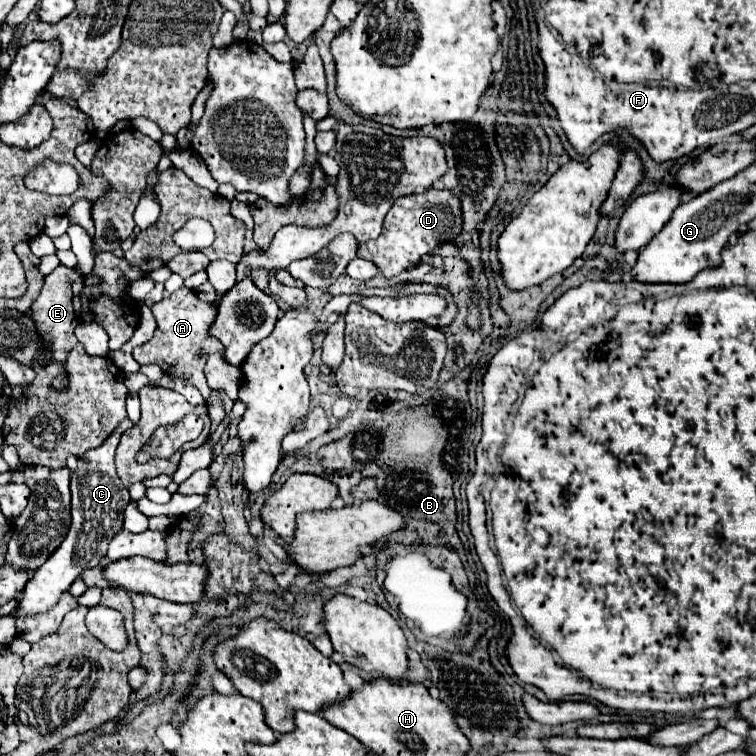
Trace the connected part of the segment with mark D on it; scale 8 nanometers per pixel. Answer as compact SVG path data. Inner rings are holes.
M429 189L421 195L409 195L397 199L397 203L389 209L383 231L375 241L359 243L357 257L369 259L377 265L385 277L393 277L405 269L405 265L413 265L421 255L427 255L441 243L453 239L461 233L461 203L449 191Z

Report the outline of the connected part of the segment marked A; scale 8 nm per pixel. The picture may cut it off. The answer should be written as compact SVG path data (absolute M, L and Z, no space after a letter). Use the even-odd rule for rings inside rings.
M187 287L177 289L175 293L171 293L171 297L161 299L151 309L153 309L153 315L157 317L155 335L145 345L139 345L133 349L133 359L141 365L157 363L165 375L173 375L173 377L191 381L201 391L203 399L209 399L211 389L203 375L203 367L211 353L223 353L223 345L217 339L207 335L207 331L213 325L213 319L217 315L217 309L211 303L197 299L195 291L191 291Z

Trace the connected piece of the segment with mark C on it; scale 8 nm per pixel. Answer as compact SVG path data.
M125 417L101 447L89 449L85 451L85 455L79 457L79 467L75 473L71 473L71 495L73 495L71 529L63 539L63 543L51 553L47 563L41 565L35 571L33 579L25 585L23 595L19 599L21 613L39 613L39 611L51 609L53 603L59 601L59 597L71 587L71 583L79 577L83 569L97 567L101 563L101 559L105 557L109 539L113 539L113 535L123 529L123 511L129 505L131 497L115 473L113 457L115 457L115 449L121 433L125 433L131 427L133 427L133 421Z

